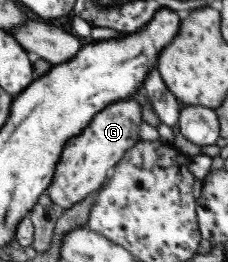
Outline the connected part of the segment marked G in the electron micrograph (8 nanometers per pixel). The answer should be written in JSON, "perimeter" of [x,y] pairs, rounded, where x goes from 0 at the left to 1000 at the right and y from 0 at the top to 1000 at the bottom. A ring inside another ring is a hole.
{"perimeter":[[[575,378],[500,385],[417,435],[355,508],[285,546],[268,599],[206,714],[206,748],[250,790],[294,798],[382,744],[434,725],[478,676],[478,653],[531,611],[557,569],[610,531],[614,401]]]}

